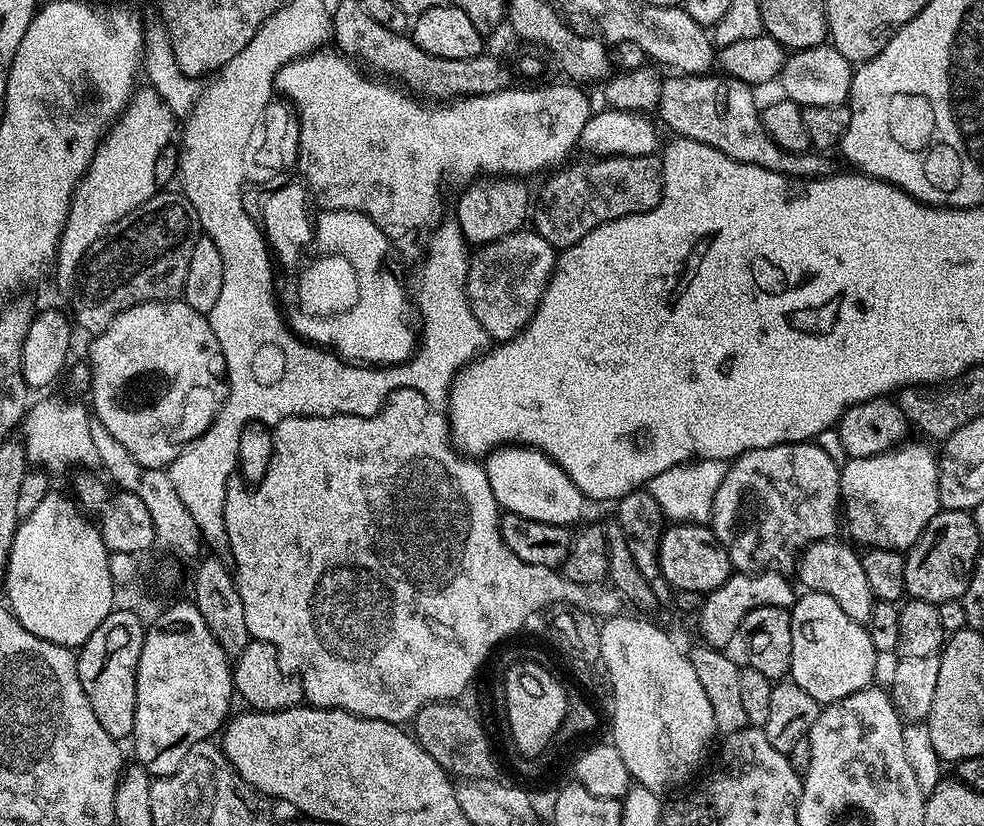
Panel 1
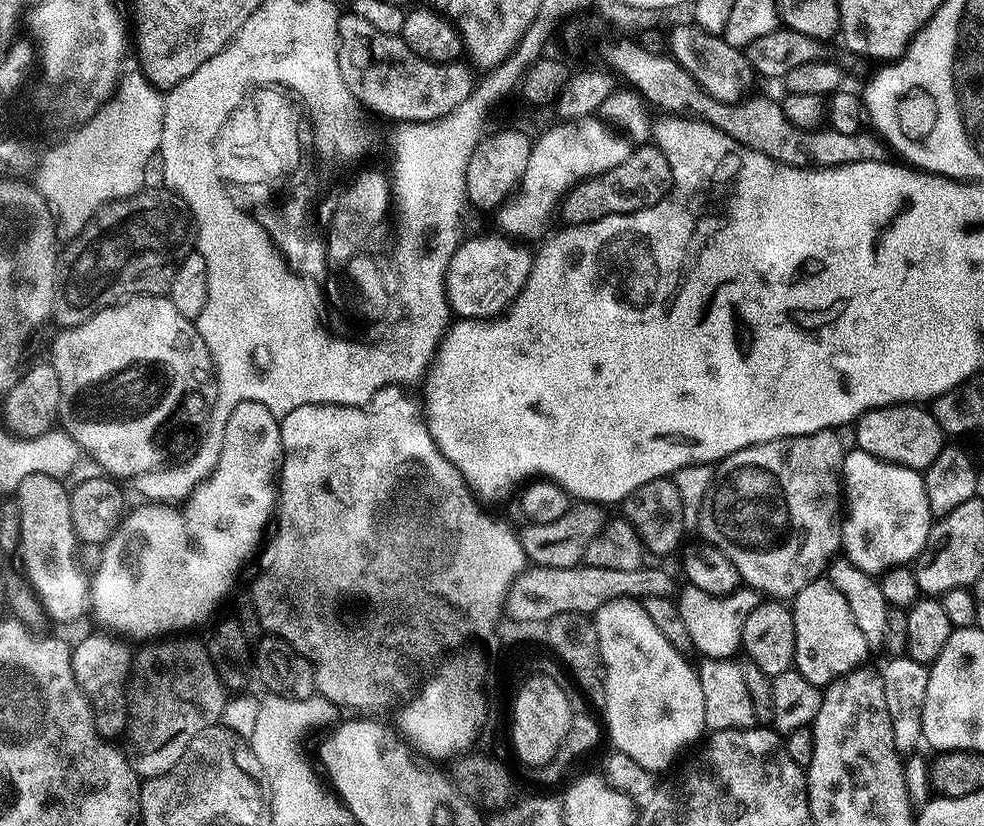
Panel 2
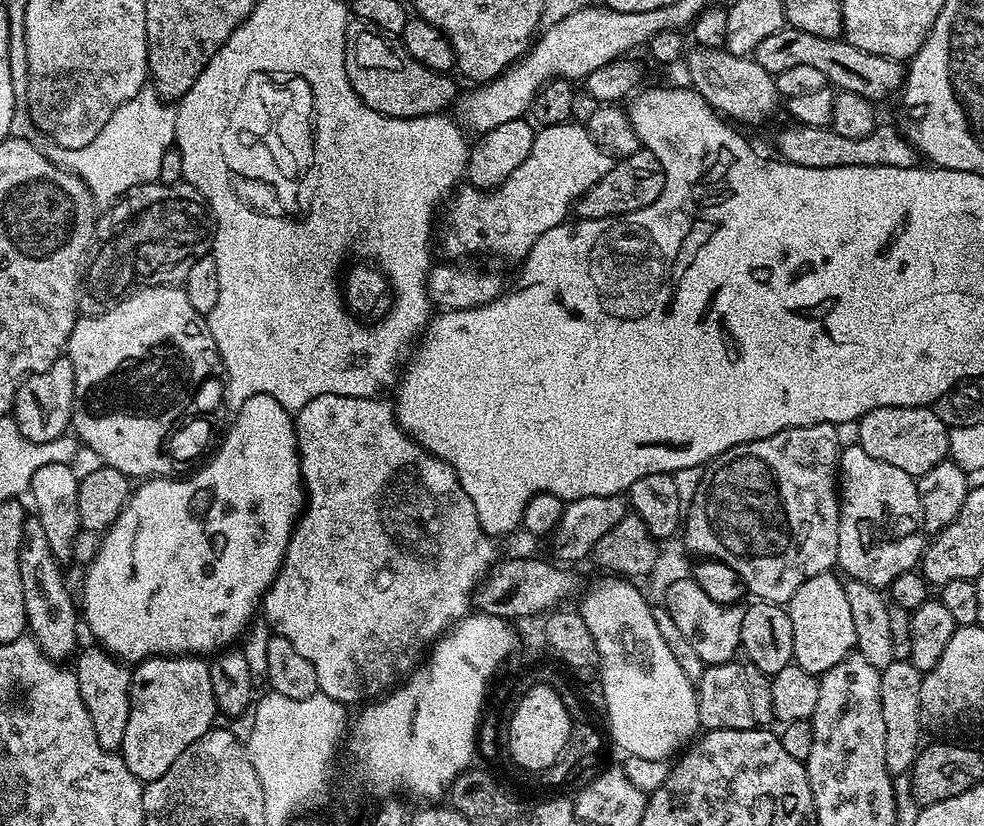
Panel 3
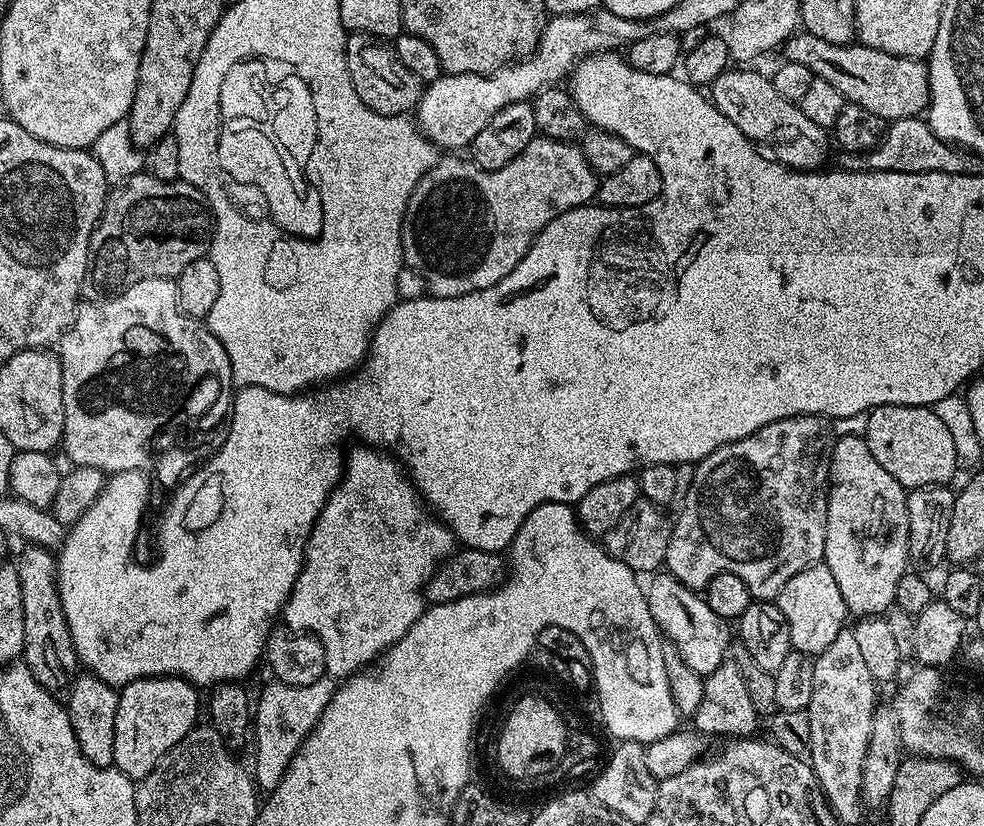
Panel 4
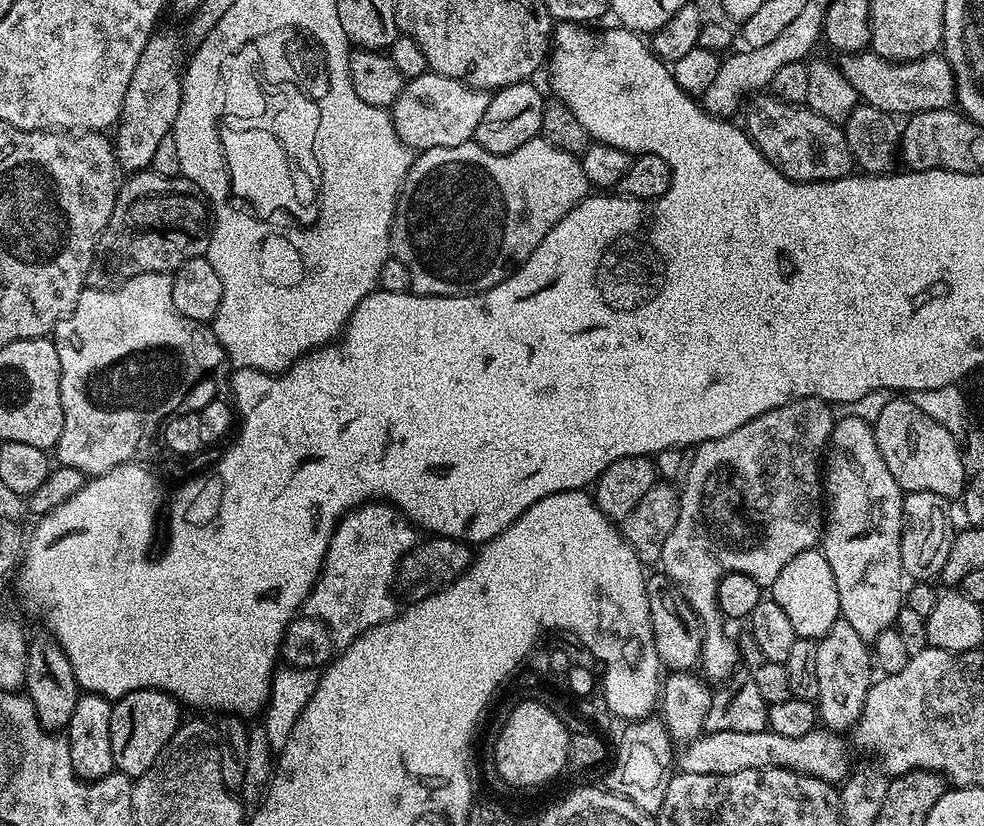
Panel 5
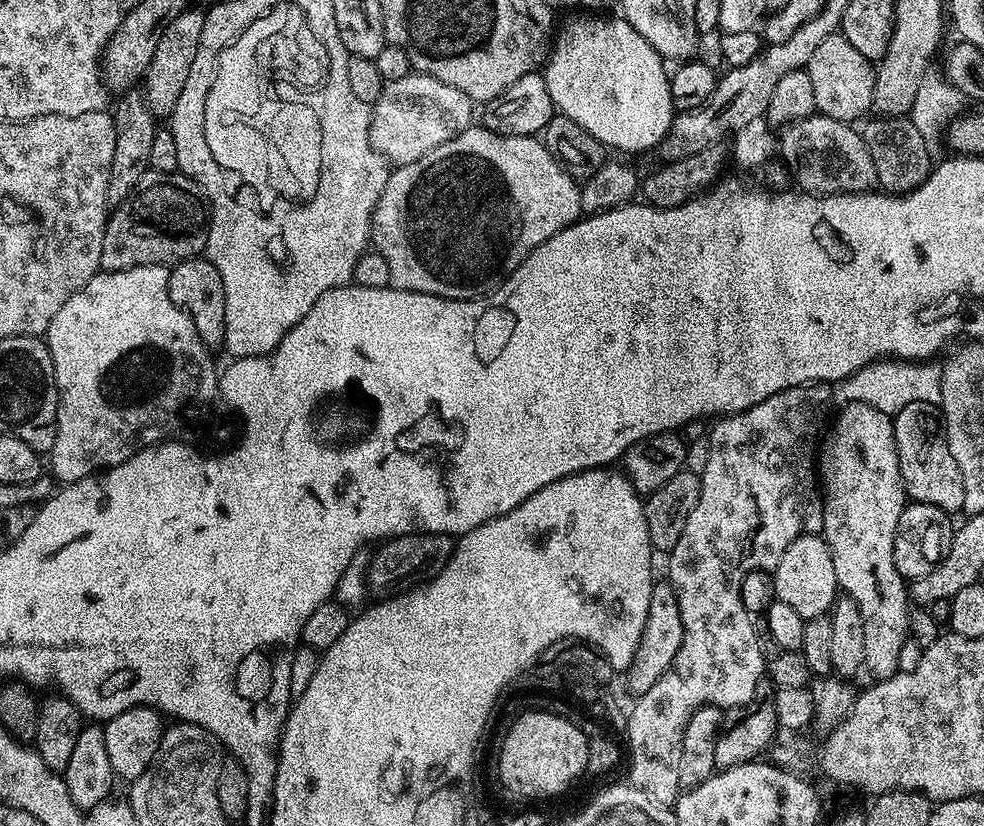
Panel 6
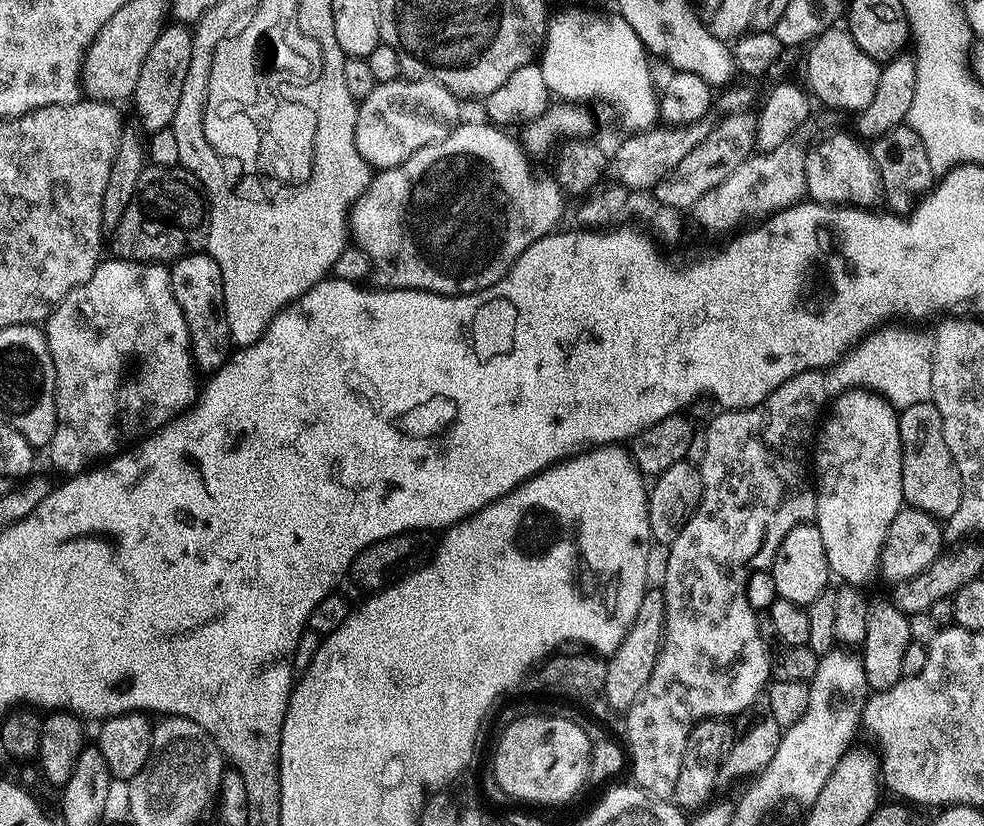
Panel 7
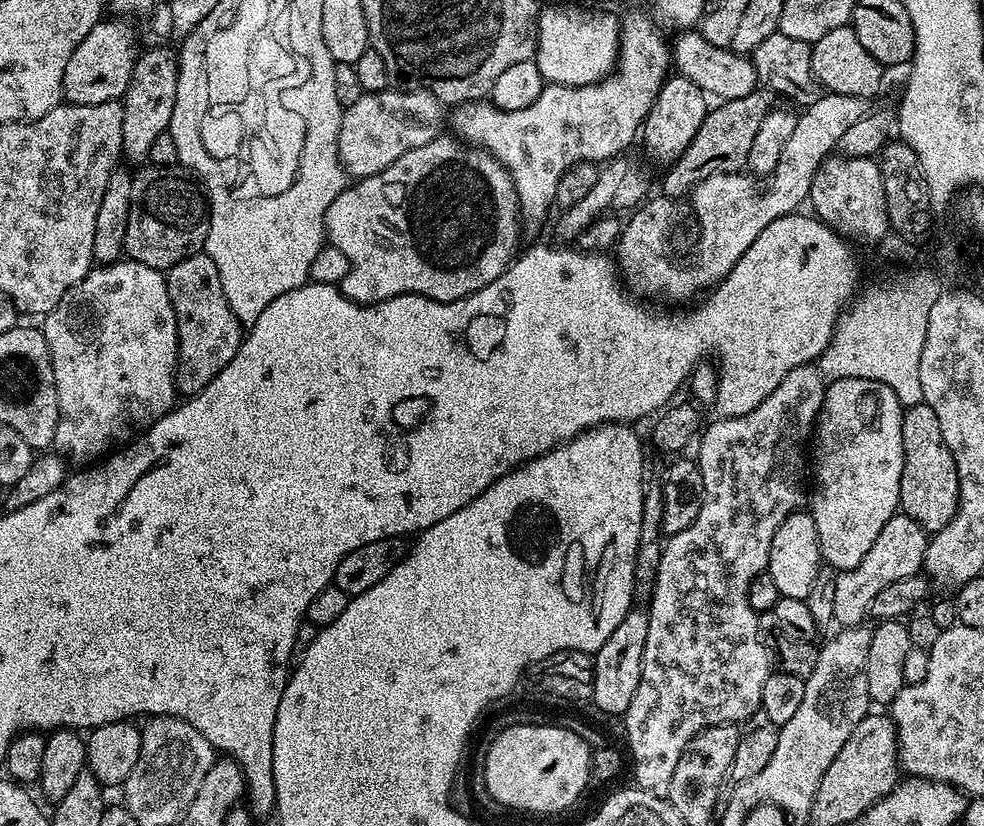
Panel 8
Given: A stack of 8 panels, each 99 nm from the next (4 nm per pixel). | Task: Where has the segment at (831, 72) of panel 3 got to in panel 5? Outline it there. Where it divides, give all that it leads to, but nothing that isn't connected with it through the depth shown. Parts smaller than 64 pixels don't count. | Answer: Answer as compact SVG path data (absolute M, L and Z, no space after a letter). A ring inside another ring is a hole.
M871 50L843 55L839 68L845 78L854 86L857 97L882 112L895 116L909 116L930 109L953 107L956 99L956 79L943 53L895 60L880 56Z

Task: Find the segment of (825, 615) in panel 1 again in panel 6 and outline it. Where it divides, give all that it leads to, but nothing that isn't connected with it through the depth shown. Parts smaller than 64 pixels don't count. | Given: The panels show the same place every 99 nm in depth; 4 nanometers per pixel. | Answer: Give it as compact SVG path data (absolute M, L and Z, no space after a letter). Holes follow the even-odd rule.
M801 534L797 540L790 542L790 546L786 546L786 554L782 554L774 570L772 584L776 587L775 599L798 610L802 619L812 620L816 616L825 615L838 597L838 585L832 555L823 535Z

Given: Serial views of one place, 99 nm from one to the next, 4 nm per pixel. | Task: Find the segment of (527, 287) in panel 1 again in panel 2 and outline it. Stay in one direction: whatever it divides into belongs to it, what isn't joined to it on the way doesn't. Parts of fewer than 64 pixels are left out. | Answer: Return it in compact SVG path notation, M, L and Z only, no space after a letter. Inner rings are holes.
M507 235L500 236L472 236L465 239L458 246L454 258L450 260L448 267L448 302L453 313L465 320L495 321L503 317L512 307L512 304L519 298L519 294L526 286L532 270L534 252L527 243L517 242Z

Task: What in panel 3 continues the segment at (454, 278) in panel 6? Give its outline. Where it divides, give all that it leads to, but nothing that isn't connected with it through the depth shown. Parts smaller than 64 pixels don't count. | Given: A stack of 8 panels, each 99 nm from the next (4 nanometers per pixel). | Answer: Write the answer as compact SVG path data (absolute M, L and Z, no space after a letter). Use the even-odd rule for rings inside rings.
M576 123L549 124L541 127L536 132L532 153L528 155L526 162L522 162L522 166L518 166L518 170L514 170L514 174L507 176L497 188L485 190L460 186L455 189L454 195L447 201L448 213L444 216L446 223L456 224L456 244L449 246L448 252L452 255L449 257L484 256L489 252L490 255L501 256L504 260L520 262L532 249L534 242L538 242L538 238L546 234L546 230L554 230L554 226L569 219L579 196L586 194L586 190L590 190L590 186L598 182L598 178L610 174L614 163L613 154L605 151L591 137L583 123Z

